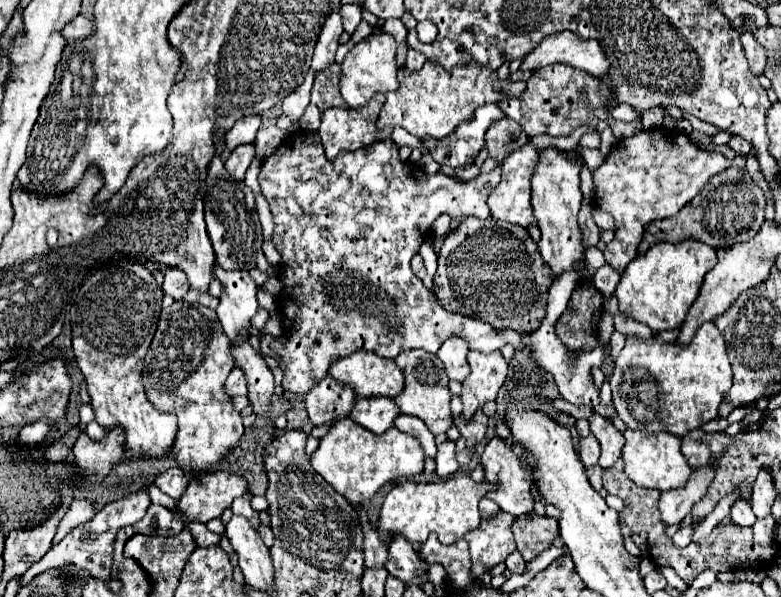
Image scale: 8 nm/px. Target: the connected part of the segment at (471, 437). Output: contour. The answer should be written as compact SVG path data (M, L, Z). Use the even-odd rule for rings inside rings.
M478 410L470 420L462 418L462 416L454 416L454 426L460 430L460 434L466 438L466 444L470 448L474 448L486 434L486 424L488 424L488 416L484 416L482 410Z

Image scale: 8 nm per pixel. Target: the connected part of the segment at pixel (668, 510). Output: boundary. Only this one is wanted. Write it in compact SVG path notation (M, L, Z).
M700 466L692 470L686 486L678 490L666 490L660 496L660 514L666 524L678 524L692 510L692 506L706 494L706 488L714 480L714 466Z

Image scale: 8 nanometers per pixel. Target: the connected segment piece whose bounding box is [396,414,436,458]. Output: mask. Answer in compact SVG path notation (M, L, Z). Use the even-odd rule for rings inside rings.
M400 414L396 418L396 428L400 432L406 432L406 434L412 434L424 448L426 452L426 458L434 458L436 456L436 444L434 444L434 434L426 428L426 424L420 420L420 418L414 418L414 416L408 416L408 414Z

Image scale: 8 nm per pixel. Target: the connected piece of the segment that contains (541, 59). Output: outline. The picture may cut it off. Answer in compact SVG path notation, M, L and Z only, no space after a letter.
M558 32L546 36L534 52L526 54L520 70L536 70L556 62L564 62L592 76L604 76L610 68L610 62L596 40L582 40L574 32Z

